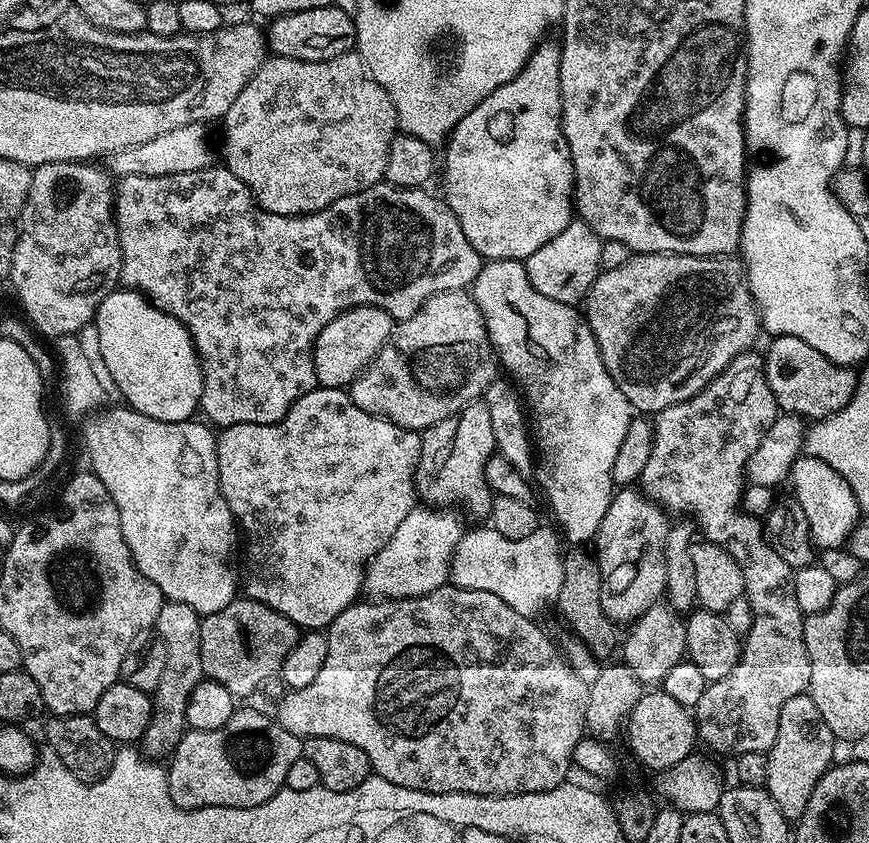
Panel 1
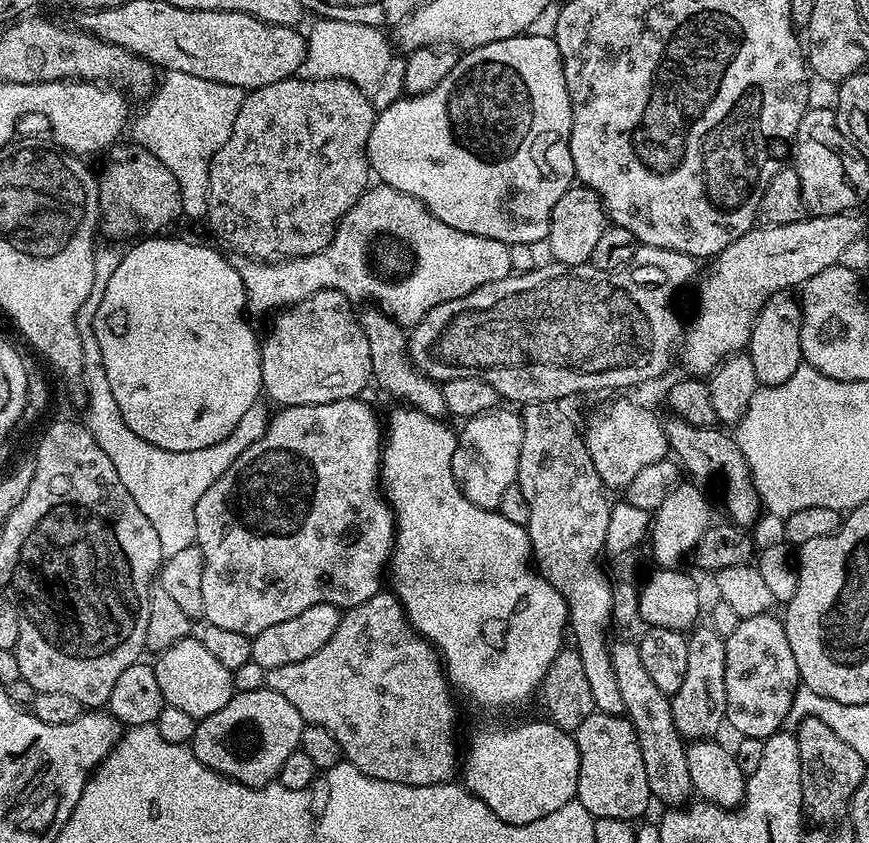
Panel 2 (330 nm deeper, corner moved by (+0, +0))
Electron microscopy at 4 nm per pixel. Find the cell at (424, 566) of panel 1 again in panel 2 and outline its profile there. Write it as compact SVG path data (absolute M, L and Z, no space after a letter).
M497 406L491 412L480 412L477 416L469 416L463 421L464 429L459 429L456 437L456 449L452 459L452 475L470 502L480 504L484 508L499 509L502 493L506 486L516 483L518 474L518 458L522 454L522 422L520 412L508 406Z

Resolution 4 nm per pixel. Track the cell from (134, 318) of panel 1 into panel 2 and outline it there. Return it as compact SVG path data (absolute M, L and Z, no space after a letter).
M144 238L133 246L129 252L125 251L118 262L118 270L114 270L114 274L110 277L110 282L106 282L106 294L102 294L102 302L98 306L98 314L96 315L96 337L98 338L98 350L102 350L102 366L106 366L106 378L110 381L110 391L114 393L114 402L116 408L122 410L122 418L126 418L126 426L130 426L130 430L134 430L134 434L138 434L138 438L146 438L146 442L150 442L154 446L158 446L162 450L174 450L181 452L182 450L202 450L206 446L214 446L214 442L222 442L222 438L226 438L226 434L230 434L234 430L234 426L238 426L242 414L246 414L246 410L250 410L250 406L254 406L254 402L261 399L264 383L262 382L262 362L260 361L260 345L261 341L256 340L256 332L248 325L249 317L246 315L246 297L244 295L244 283L240 277L239 267L235 263L231 264L222 253L221 249L207 248L204 244L191 244L188 240L156 240L160 238Z

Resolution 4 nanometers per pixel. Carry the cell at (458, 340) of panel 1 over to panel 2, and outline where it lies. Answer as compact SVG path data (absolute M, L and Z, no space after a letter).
M639 245L630 264L616 272L600 271L591 264L578 267L567 267L565 264L547 262L548 264L536 268L525 276L513 274L502 278L498 282L490 282L486 286L478 286L470 294L462 298L454 298L450 302L442 302L442 306L434 306L430 314L421 320L408 332L408 357L412 365L431 380L443 382L454 378L478 378L490 386L494 386L496 393L505 401L516 406L533 404L534 402L567 401L567 396L576 396L579 392L600 392L603 388L632 388L635 384L644 384L647 380L656 380L672 364L672 355L677 355L678 341L683 337L685 325L680 324L680 316L674 302L676 292L691 278L695 277L697 261L684 252L662 250L661 247Z

